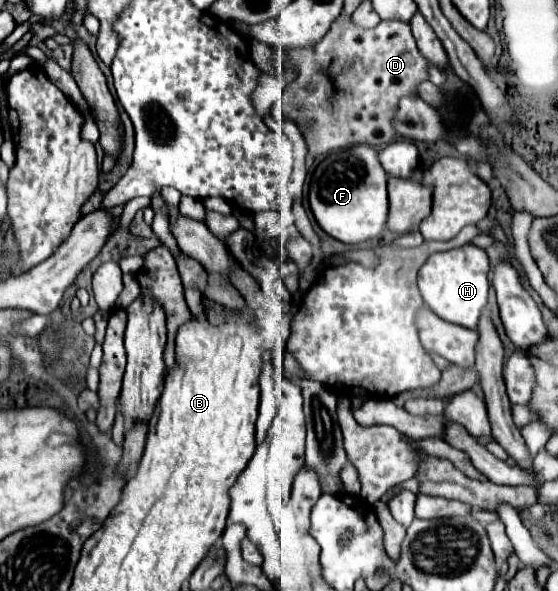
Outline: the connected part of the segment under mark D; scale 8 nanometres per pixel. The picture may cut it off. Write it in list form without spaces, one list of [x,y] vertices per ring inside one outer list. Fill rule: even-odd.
[[[340,16],[324,36],[324,42],[318,42],[312,50],[286,54],[298,70],[296,82],[286,90],[296,96],[282,96],[278,106],[288,120],[298,122],[308,118],[304,138],[314,156],[352,148],[354,144],[384,146],[400,138],[390,124],[398,100],[402,96],[414,96],[416,86],[428,78],[428,62],[416,48],[410,24],[402,20],[382,20],[372,30],[360,30],[352,26],[350,18]],[[308,84],[316,86],[316,90],[304,90]],[[300,106],[306,110],[300,112]]]

